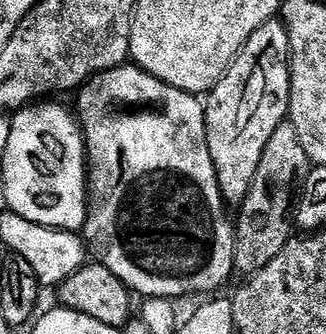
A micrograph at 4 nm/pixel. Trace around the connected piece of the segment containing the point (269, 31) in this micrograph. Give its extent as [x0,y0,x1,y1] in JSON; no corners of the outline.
[206,21,291,201]

